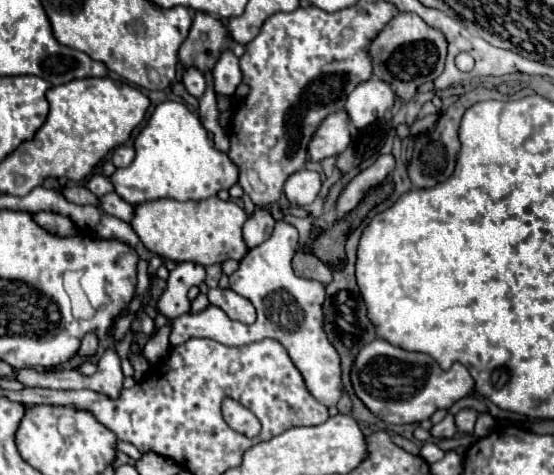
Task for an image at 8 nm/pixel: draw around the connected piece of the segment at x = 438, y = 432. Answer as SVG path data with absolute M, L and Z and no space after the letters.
M447 414L446 417L430 429L430 434L437 439L451 438L451 423L455 423L454 416Z

